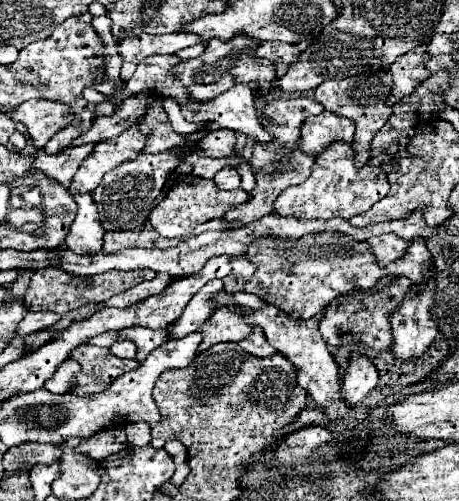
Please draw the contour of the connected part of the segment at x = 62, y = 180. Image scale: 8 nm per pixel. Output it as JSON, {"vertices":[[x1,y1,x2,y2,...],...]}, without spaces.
{"vertices":[[82,145,82,147,66,149,66,151,58,153,58,155,48,155,42,149,36,149,34,151,32,167,42,171,46,177,58,181,60,185,70,187,76,169,90,155,90,151,92,151,92,145]]}

